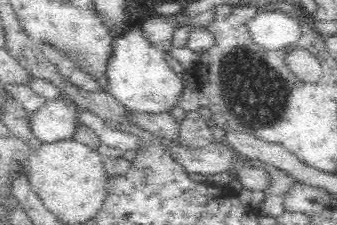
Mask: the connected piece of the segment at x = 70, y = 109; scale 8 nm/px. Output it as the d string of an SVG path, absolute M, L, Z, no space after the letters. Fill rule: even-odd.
M64 93L60 99L46 100L30 117L33 132L45 143L75 139L80 122L81 109L74 100Z

